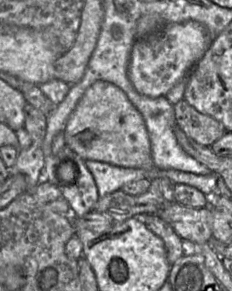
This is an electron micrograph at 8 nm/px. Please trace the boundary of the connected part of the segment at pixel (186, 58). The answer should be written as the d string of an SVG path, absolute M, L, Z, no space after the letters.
M196 21L166 23L154 33L135 40L130 53L128 78L140 94L153 98L165 96L178 81L187 78L212 41L206 28Z

